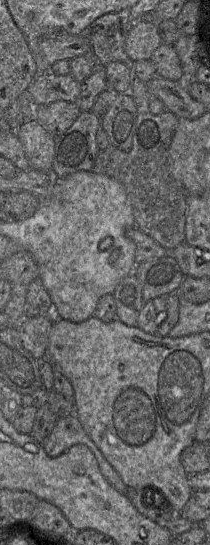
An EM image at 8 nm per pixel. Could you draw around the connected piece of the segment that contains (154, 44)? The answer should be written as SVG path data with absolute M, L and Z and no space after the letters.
M134 21L125 40L125 52L129 61L150 59L161 44L157 25L146 21Z

